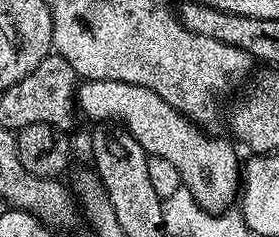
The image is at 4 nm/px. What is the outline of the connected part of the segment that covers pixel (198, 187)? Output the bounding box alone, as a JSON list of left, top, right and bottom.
[75,80,242,212]

